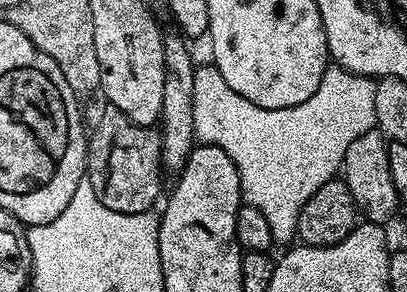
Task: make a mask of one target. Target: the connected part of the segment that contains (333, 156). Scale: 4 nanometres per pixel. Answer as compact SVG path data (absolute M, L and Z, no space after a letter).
M215 65L207 66L197 66L194 73L194 133L197 140L201 144L209 143L222 149L222 153L234 161L243 202L254 205L254 209L260 210L266 216L266 221L270 221L273 240L277 244L287 239L295 240L302 205L306 205L306 201L310 201L310 197L314 197L314 193L318 193L326 181L337 178L349 146L376 127L374 93L377 80L366 75L355 75L344 67L329 65L318 89L314 89L314 97L302 101L302 105L286 109L262 109L254 105L254 101L246 101L246 97L234 93Z

